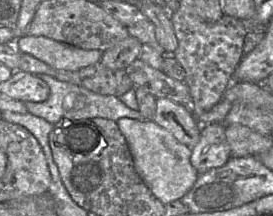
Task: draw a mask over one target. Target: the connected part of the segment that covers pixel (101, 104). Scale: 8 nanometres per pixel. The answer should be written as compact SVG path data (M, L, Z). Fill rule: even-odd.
M47 74L38 75L49 86L49 97L43 102L24 102L27 111L34 116L40 117L53 125L61 120L78 120L86 118L103 117L117 121L120 118L132 118L145 120L138 110L126 106L118 97L112 95L100 95L88 89L63 82Z

